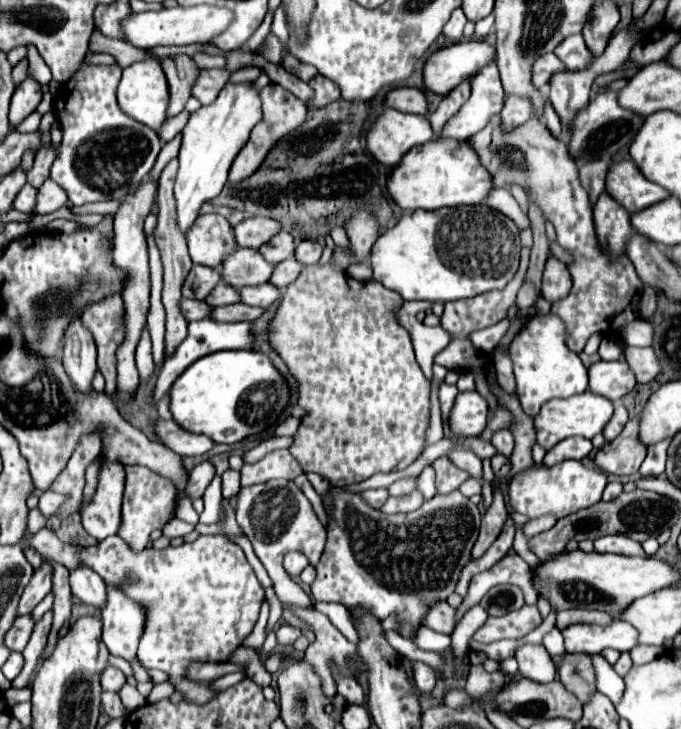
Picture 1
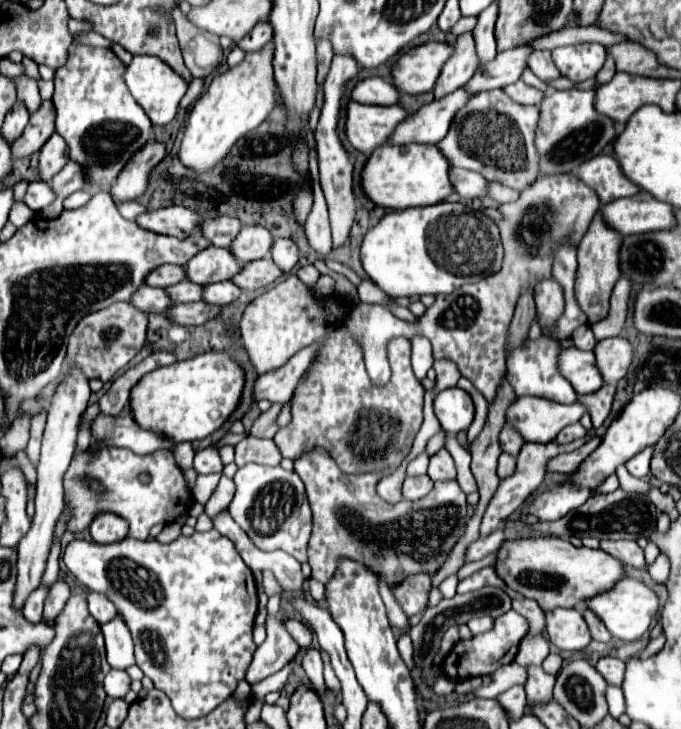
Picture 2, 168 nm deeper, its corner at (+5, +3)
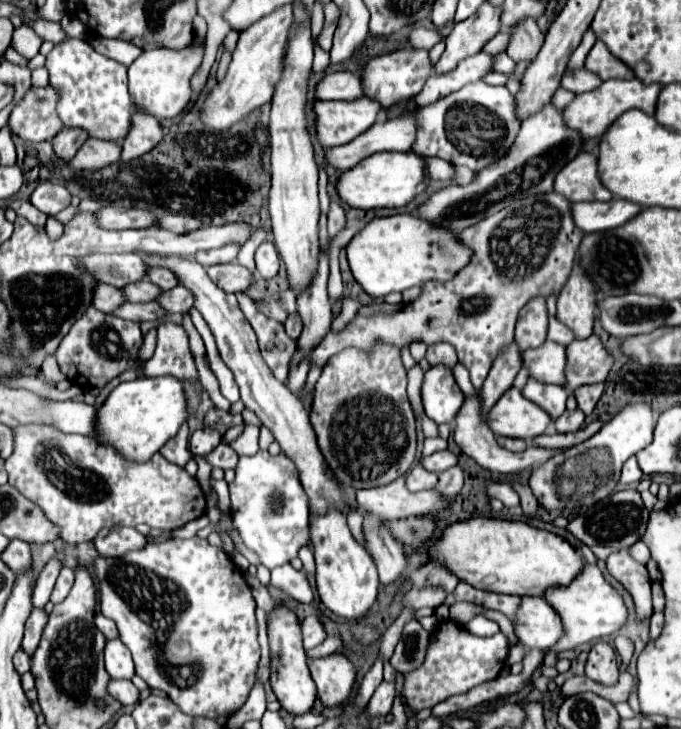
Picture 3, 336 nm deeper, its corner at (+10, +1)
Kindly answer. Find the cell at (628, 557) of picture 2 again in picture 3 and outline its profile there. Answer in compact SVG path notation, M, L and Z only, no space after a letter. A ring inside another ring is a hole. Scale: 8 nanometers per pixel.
M618 549L608 555L606 559L608 571L614 579L618 579L628 593L632 595L636 603L636 611L640 617L652 615L652 601L650 601L650 577L646 571L646 565L638 563L630 549Z

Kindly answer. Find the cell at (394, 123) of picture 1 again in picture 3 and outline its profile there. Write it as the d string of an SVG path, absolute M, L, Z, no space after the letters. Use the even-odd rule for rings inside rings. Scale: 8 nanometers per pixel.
M374 99L348 101L318 101L314 105L318 117L318 141L324 147L338 147L366 133L378 119L382 105Z

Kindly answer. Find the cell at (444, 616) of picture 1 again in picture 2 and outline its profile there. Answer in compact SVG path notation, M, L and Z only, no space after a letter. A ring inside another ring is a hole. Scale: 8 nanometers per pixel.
M417 573L417 577L405 577L401 585L393 585L393 595L399 607L405 611L405 615L411 617L427 609L429 589L431 589L431 577Z

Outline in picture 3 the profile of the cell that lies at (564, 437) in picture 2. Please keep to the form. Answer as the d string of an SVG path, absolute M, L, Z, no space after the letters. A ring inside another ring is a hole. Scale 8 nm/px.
M580 409L576 411L564 411L564 415L560 415L556 421L554 421L554 431L556 433L572 433L572 431L578 431L582 429L584 425L584 413Z

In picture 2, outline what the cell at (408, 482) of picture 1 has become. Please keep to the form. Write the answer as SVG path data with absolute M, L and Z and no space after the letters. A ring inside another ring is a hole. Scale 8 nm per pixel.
M423 453L423 455L419 455L417 459L413 459L413 461L409 463L407 475L409 475L409 477L413 477L413 475L425 475L425 473L427 473L427 465L429 465L429 455Z

